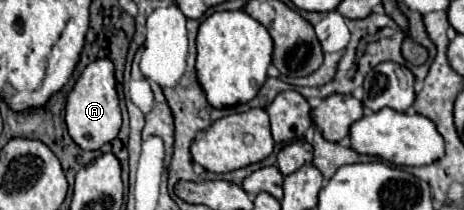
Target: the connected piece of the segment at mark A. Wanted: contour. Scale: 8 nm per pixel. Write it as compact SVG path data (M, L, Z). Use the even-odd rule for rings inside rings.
M99 58L85 66L85 70L81 72L79 80L75 82L73 90L67 96L65 122L71 138L83 150L97 150L105 142L111 142L117 136L121 128L121 110L119 110L119 98L115 90L113 62L109 58Z

